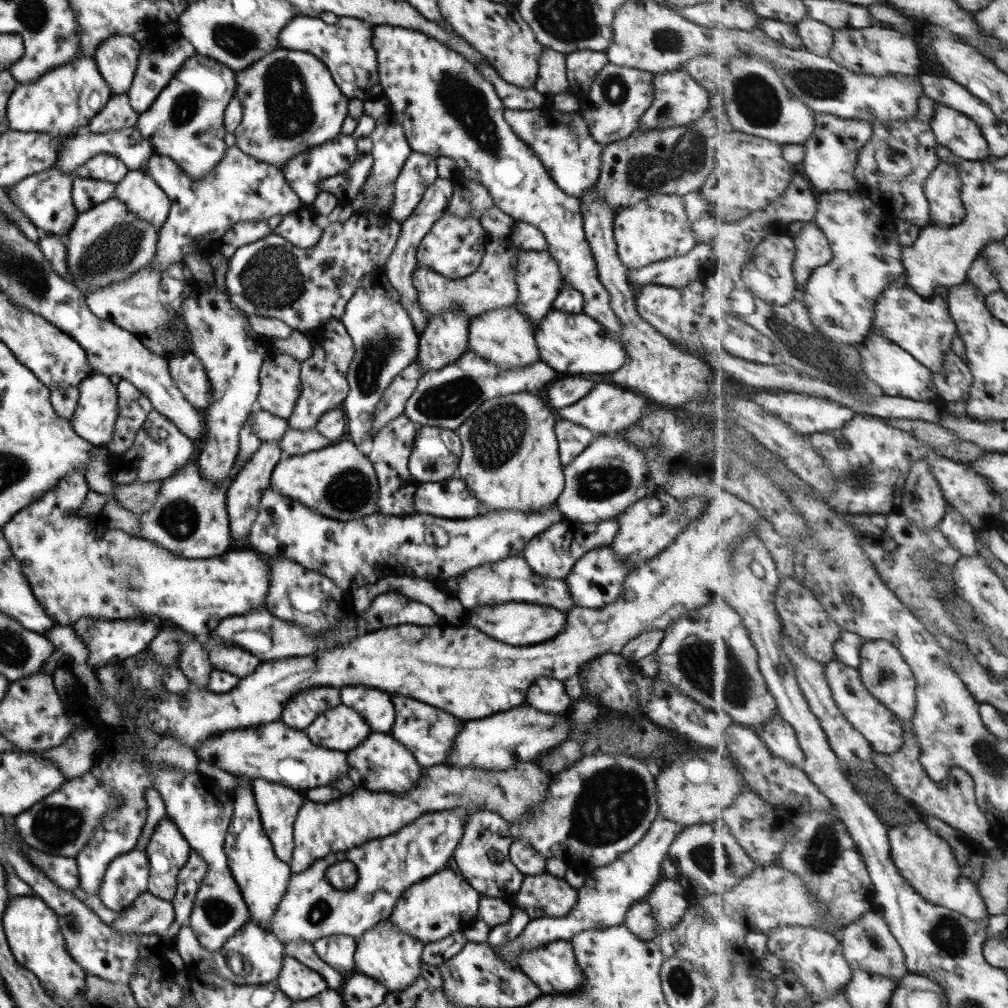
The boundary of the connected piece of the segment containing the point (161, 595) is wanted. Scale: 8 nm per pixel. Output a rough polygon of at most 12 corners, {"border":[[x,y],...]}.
{"border":[[74,468],[1,528],[56,624],[203,638],[265,606],[244,547],[184,558],[80,516]]}

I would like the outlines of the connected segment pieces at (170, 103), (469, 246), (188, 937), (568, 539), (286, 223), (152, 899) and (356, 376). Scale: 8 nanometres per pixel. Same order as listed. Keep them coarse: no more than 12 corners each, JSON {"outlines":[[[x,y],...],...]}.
{"outlines":[[[184,61],[136,127],[192,179],[226,153],[235,73]],[[446,210],[418,244],[417,265],[451,279],[482,263],[478,219]],[[255,922],[217,952],[188,924],[174,939],[187,965],[236,985],[279,978],[285,946]],[[616,518],[566,519],[525,544],[534,573],[566,580],[590,550],[609,546]],[[302,203],[283,215],[273,234],[298,248],[320,241],[324,224]],[[148,891],[111,925],[127,934],[163,934],[172,901]],[[380,267],[340,320],[352,337],[347,438],[371,436],[380,398],[420,333]]]}

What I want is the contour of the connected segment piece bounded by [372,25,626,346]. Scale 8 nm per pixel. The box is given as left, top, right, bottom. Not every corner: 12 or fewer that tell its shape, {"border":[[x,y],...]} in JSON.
{"border":[[376,25],[382,97],[410,148],[452,158],[544,233],[583,312],[622,338],[562,191],[476,65]]}

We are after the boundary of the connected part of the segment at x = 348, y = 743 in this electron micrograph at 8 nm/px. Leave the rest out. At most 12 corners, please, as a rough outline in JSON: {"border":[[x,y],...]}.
{"border":[[340,703],[304,731],[315,745],[346,753],[370,726]]}

